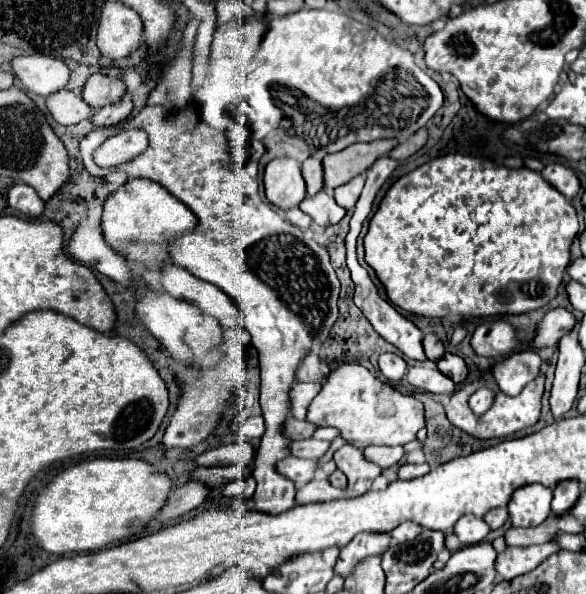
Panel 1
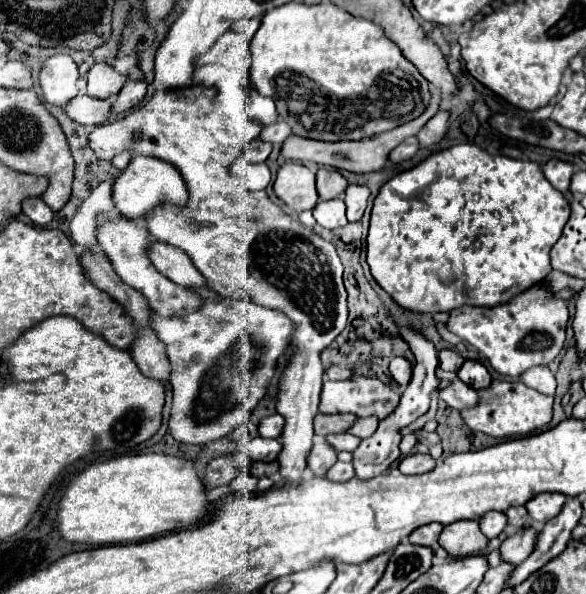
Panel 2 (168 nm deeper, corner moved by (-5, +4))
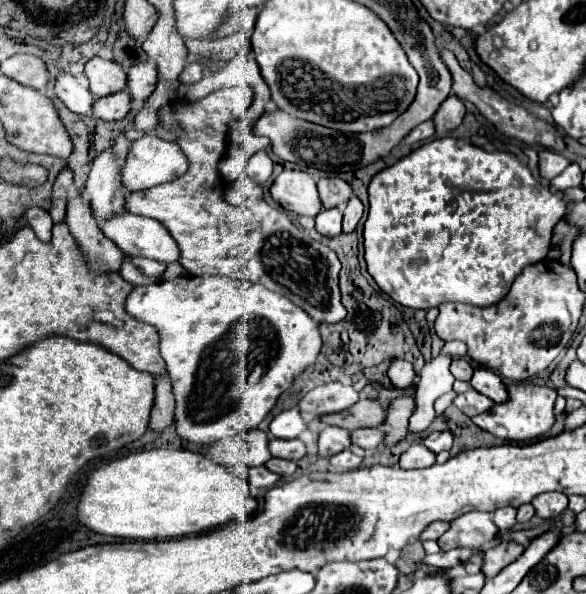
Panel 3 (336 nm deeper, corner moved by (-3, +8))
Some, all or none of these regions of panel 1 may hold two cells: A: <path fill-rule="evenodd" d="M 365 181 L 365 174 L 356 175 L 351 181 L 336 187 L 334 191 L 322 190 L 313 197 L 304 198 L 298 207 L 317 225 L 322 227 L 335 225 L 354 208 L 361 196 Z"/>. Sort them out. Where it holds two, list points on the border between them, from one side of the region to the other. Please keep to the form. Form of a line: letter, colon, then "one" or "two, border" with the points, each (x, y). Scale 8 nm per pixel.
A: two, border (333, 191), (334, 199), (349, 211)

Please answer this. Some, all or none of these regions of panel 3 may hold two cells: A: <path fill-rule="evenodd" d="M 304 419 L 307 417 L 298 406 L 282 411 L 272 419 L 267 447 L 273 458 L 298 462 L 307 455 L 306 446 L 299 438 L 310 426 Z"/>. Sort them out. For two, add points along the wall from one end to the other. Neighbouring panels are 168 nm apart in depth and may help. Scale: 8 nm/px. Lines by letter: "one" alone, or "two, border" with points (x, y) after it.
A: two, border (270, 437), (284, 438), (298, 438)

